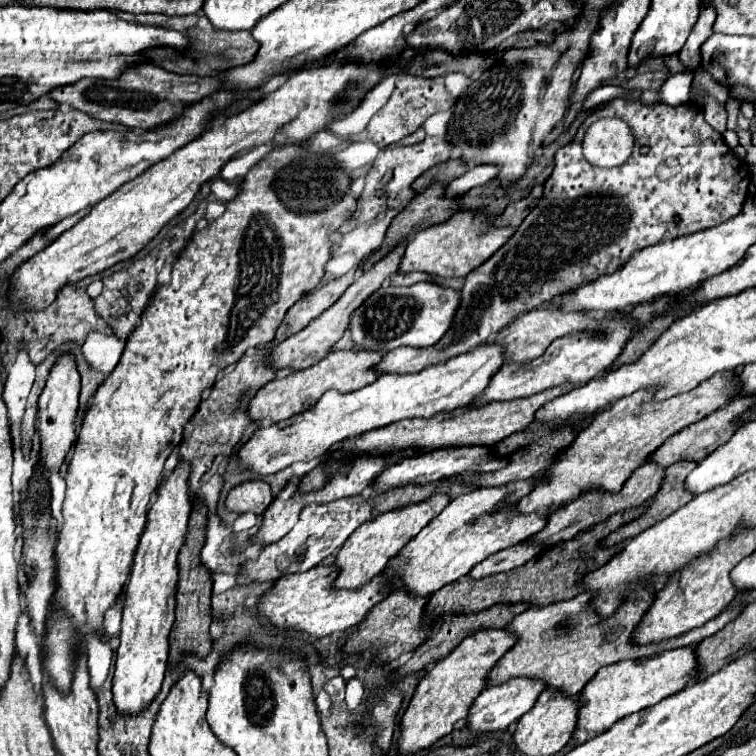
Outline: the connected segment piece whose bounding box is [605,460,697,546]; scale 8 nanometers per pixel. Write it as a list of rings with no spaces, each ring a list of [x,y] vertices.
[[[681,460],[673,466],[669,466],[661,490],[649,500],[647,512],[641,518],[629,522],[625,528],[619,528],[617,532],[613,532],[613,536],[609,536],[609,540],[605,540],[605,546],[635,538],[643,530],[651,528],[653,524],[661,522],[663,518],[667,518],[669,514],[673,514],[675,510],[679,510],[681,506],[691,502],[695,496],[685,488],[685,478],[689,476],[689,472],[695,466],[697,466],[695,462],[687,462],[687,460]]]

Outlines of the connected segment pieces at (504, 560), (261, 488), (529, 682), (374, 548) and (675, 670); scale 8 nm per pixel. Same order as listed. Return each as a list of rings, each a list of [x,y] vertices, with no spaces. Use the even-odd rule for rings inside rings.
[[[533,542],[517,544],[513,548],[507,548],[507,550],[501,550],[497,554],[493,554],[487,560],[483,560],[481,564],[477,564],[471,570],[471,576],[473,578],[485,578],[485,576],[493,576],[493,574],[511,570],[511,568],[517,568],[517,566],[525,564],[527,560],[535,558],[537,554],[541,554],[541,550],[543,550],[543,546],[533,544]]]
[[[253,480],[245,482],[237,488],[233,488],[227,496],[227,508],[235,512],[253,512],[253,514],[263,514],[265,508],[271,504],[271,488],[267,482]]]
[[[519,676],[519,678],[509,678],[503,684],[497,684],[493,688],[487,688],[485,692],[481,692],[481,696],[475,700],[473,710],[467,716],[467,724],[473,732],[495,732],[495,730],[507,730],[509,724],[513,724],[515,720],[519,720],[525,712],[529,712],[533,708],[533,704],[537,702],[537,696],[545,690],[545,682],[537,680],[537,678],[527,678],[527,676]]]
[[[437,492],[423,502],[379,514],[373,520],[365,522],[361,528],[357,528],[357,532],[353,532],[353,536],[349,536],[349,540],[343,544],[343,548],[337,556],[337,566],[341,568],[341,574],[335,580],[337,588],[357,588],[357,586],[369,582],[373,576],[381,574],[385,570],[385,566],[389,564],[389,560],[395,558],[405,548],[405,544],[411,542],[413,536],[417,536],[435,516],[439,516],[441,510],[449,502],[451,502],[451,498],[447,494]]]
[[[693,646],[667,650],[657,656],[641,660],[625,660],[603,666],[581,692],[581,700],[585,700],[585,704],[581,706],[579,712],[579,728],[587,730],[589,734],[605,732],[617,720],[635,714],[637,710],[643,710],[647,706],[653,706],[659,700],[683,690],[697,676],[699,676],[699,664]]]

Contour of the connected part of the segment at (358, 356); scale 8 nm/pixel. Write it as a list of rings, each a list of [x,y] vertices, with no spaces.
[[[339,350],[329,354],[327,358],[323,358],[321,362],[317,362],[311,368],[293,372],[285,378],[277,378],[273,382],[269,382],[265,388],[261,388],[257,392],[257,396],[253,398],[251,406],[249,406],[249,416],[255,422],[263,422],[263,420],[273,420],[273,422],[281,422],[287,420],[299,412],[305,412],[309,408],[313,408],[313,404],[317,404],[317,400],[327,392],[327,390],[339,390],[339,392],[353,392],[359,390],[371,382],[375,382],[379,378],[379,372],[375,370],[375,366],[383,360],[385,352],[371,352],[371,350]]]

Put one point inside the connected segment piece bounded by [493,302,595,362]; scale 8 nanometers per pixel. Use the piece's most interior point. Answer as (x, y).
(527, 337)

